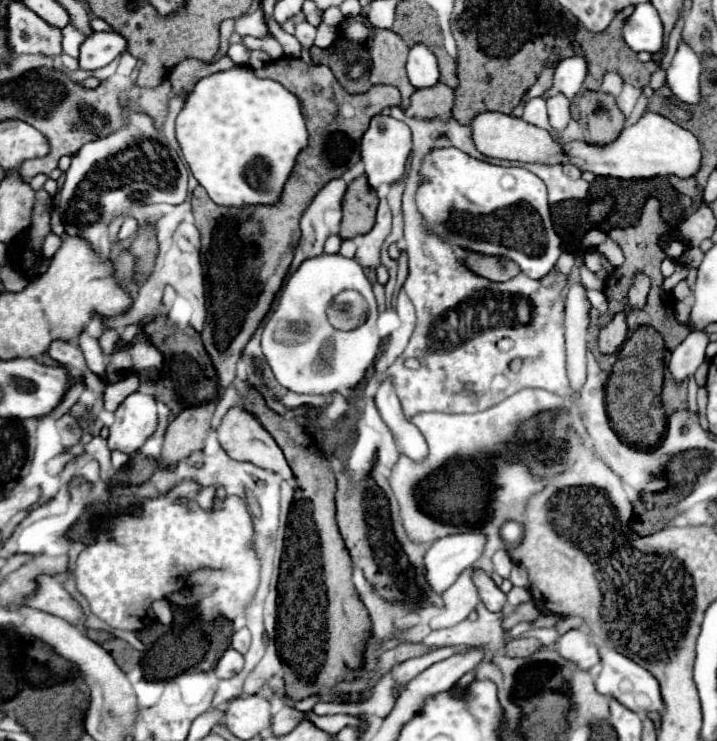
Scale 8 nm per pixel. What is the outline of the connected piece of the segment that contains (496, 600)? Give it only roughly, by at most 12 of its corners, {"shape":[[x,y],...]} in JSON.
{"shape":[[481,570],[475,572],[487,610],[501,612],[507,606],[507,596]]}

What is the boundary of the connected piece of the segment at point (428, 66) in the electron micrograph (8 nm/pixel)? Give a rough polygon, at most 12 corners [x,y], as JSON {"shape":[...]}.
{"shape":[[415,44],[407,58],[407,76],[415,88],[439,82],[433,52]]}

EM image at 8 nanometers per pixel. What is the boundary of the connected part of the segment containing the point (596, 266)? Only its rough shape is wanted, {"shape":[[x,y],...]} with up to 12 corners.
{"shape":[[597,250],[584,255],[586,267],[593,273],[602,271],[601,255]]}

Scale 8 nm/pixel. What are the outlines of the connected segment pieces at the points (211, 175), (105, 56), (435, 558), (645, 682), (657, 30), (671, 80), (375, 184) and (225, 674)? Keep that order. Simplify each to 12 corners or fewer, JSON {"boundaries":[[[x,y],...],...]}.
{"boundaries":[[[235,66],[197,80],[177,142],[217,206],[275,206],[299,100]],[[91,32],[81,44],[79,66],[97,70],[125,52],[117,32]],[[483,534],[437,540],[423,558],[429,588],[445,592],[477,562]],[[599,646],[599,694],[637,714],[663,710],[643,666]],[[651,2],[637,4],[623,26],[635,52],[663,48],[663,24]],[[681,42],[667,70],[677,100],[699,104],[701,58]],[[373,116],[361,140],[371,188],[405,174],[411,130]],[[229,650],[217,662],[215,674],[231,678],[243,670],[243,656]]]}

